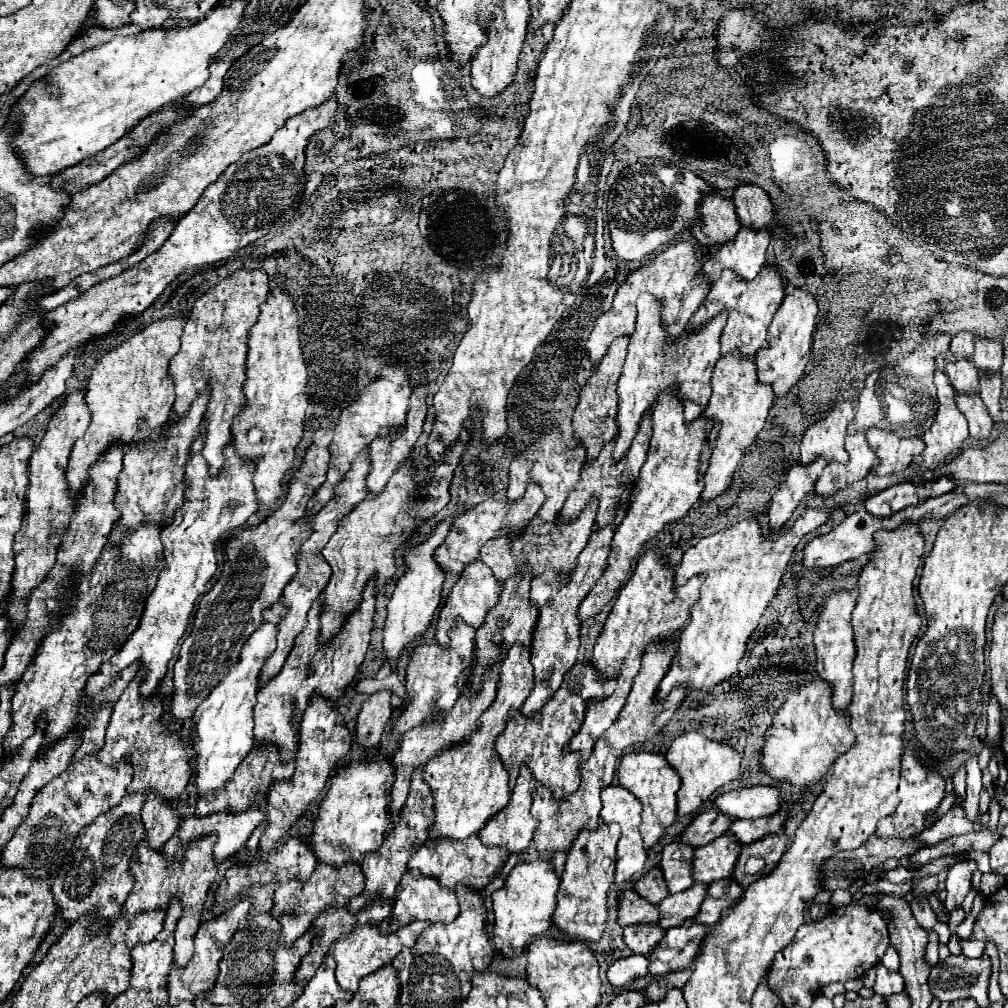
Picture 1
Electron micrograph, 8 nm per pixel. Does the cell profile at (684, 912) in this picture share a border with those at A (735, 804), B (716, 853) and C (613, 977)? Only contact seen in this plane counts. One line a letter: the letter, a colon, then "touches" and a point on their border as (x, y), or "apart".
A: apart
B: touches (701, 883)
C: apart

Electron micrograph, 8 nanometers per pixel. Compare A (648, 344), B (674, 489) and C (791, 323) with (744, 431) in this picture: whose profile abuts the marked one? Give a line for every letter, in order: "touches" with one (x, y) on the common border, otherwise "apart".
A: touches (711, 383)
B: touches (711, 451)
C: touches (761, 381)

